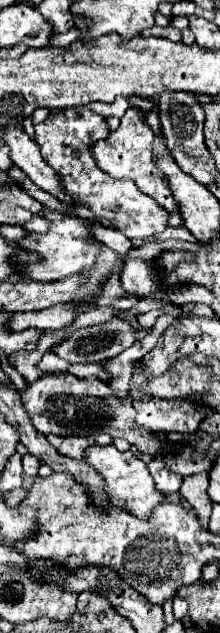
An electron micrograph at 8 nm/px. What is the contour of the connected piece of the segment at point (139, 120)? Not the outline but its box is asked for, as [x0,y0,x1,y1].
[91,110,177,212]

